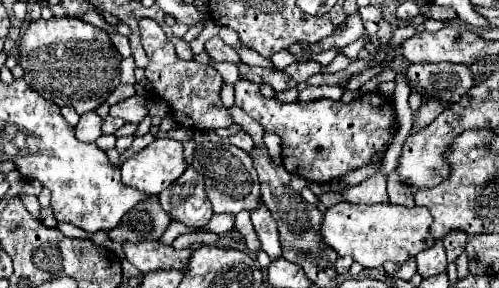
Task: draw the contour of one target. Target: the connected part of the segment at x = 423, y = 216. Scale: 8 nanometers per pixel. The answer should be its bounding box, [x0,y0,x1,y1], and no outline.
[320,202,434,268]

